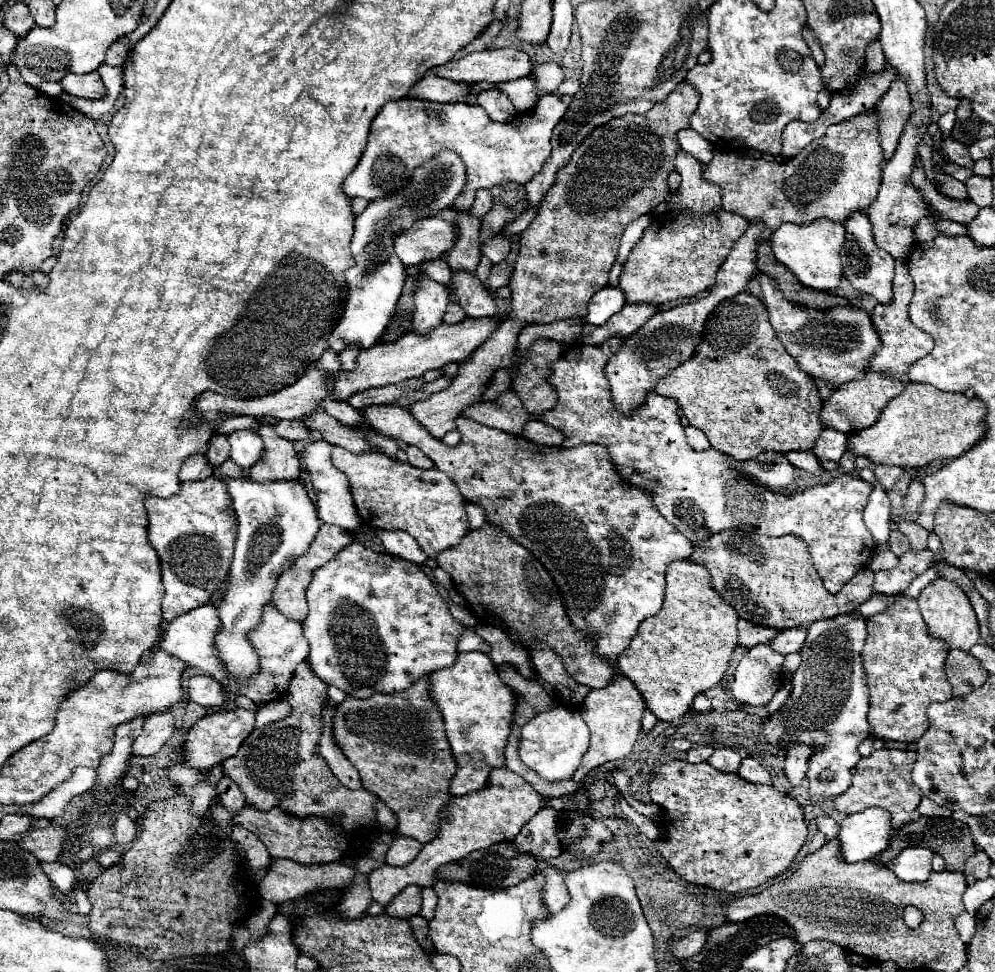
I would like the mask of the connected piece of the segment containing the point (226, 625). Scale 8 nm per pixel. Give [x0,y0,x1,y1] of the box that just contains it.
[213,478,321,712]

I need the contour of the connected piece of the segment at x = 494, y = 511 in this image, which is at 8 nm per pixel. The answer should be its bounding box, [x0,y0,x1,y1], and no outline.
[361,406,693,668]

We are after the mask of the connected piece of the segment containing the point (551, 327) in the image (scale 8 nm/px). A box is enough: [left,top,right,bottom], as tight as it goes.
[519,318,583,352]

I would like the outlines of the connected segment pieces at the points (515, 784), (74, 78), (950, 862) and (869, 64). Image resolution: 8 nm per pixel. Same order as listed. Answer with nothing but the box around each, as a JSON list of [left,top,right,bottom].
[[369,766,543,906],[59,72,107,98],[875,816,977,872],[841,40,885,94]]

